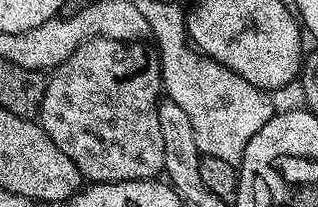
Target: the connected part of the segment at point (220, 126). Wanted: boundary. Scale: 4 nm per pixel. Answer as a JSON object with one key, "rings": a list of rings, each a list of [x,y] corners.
{"rings":[[[169,29],[163,30],[157,37],[164,96],[179,103],[179,107],[187,111],[187,116],[191,118],[191,128],[195,130],[195,143],[201,154],[215,159],[227,159],[227,163],[237,165],[247,143],[251,143],[251,135],[255,135],[263,123],[273,118],[275,106],[269,98],[272,96],[265,91],[217,93],[216,75],[205,73],[206,58],[196,48],[185,45],[177,45]]]}

